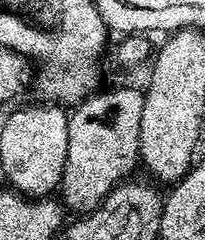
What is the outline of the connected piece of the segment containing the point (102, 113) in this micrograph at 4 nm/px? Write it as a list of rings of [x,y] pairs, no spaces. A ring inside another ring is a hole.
[[[108,89],[97,91],[71,110],[68,119],[68,146],[66,167],[60,180],[59,196],[65,210],[83,215],[96,209],[112,188],[129,178],[132,168],[137,168],[140,159],[140,132],[142,131],[143,92],[137,89]]]

